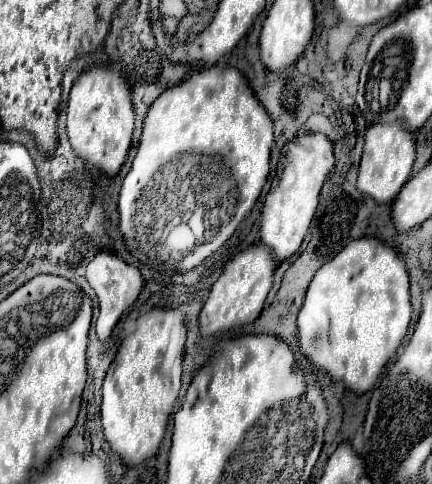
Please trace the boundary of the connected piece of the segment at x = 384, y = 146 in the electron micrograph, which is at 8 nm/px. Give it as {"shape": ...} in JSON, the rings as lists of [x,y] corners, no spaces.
{"shape":[[[402,123],[372,125],[366,131],[366,145],[364,145],[360,173],[358,173],[358,189],[380,205],[394,201],[394,197],[400,193],[400,189],[404,187],[404,183],[412,173],[414,159],[416,159],[414,135],[406,133]]]}

